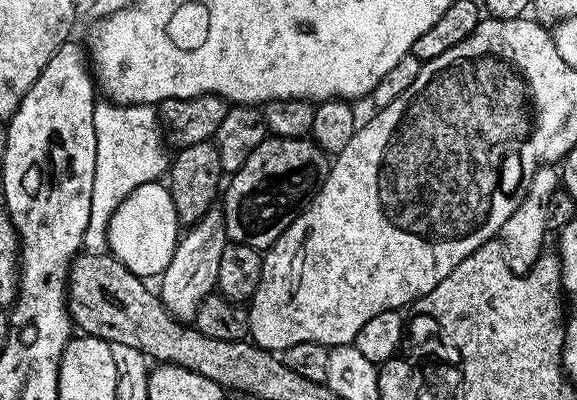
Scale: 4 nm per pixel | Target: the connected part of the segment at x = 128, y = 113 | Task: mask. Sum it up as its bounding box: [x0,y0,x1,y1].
[83,99,170,255]

